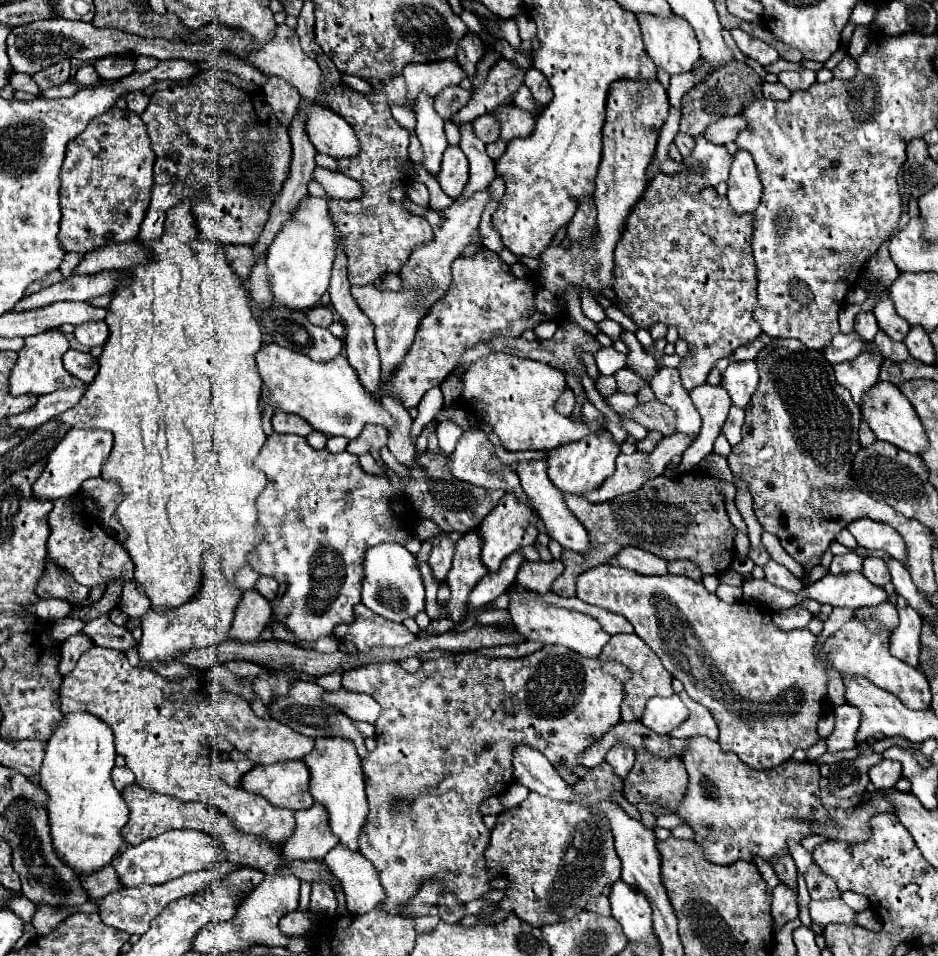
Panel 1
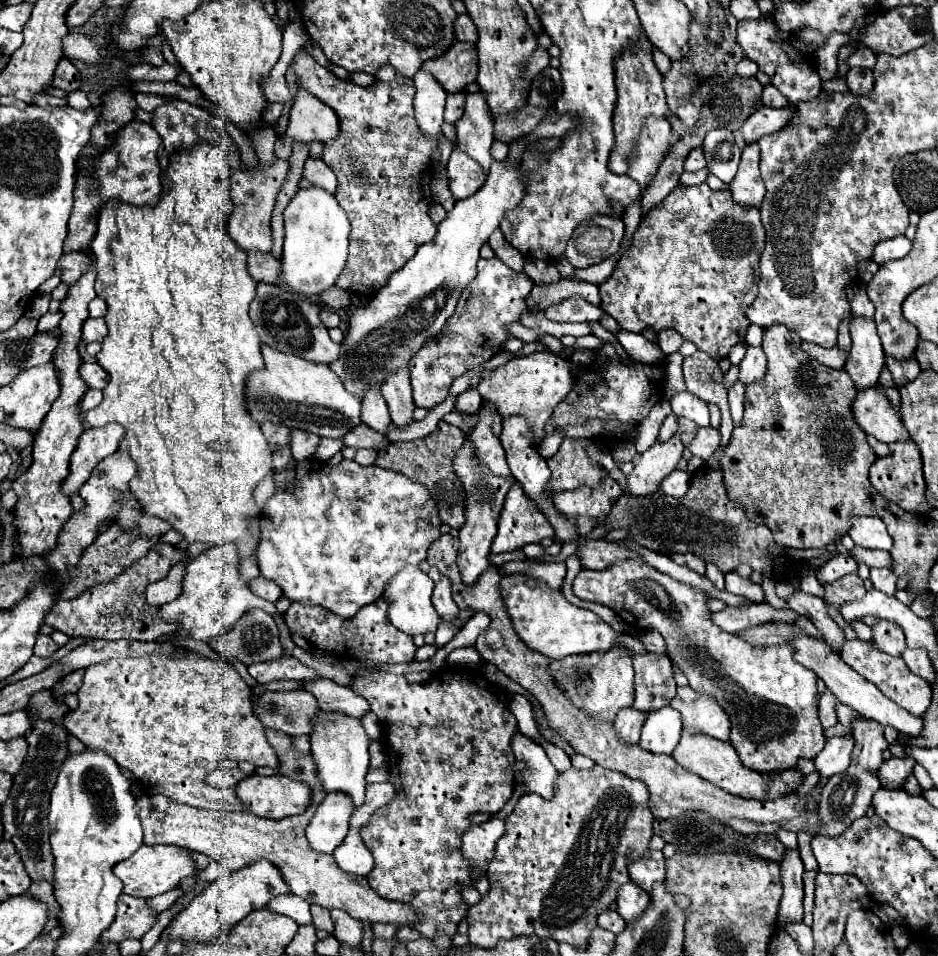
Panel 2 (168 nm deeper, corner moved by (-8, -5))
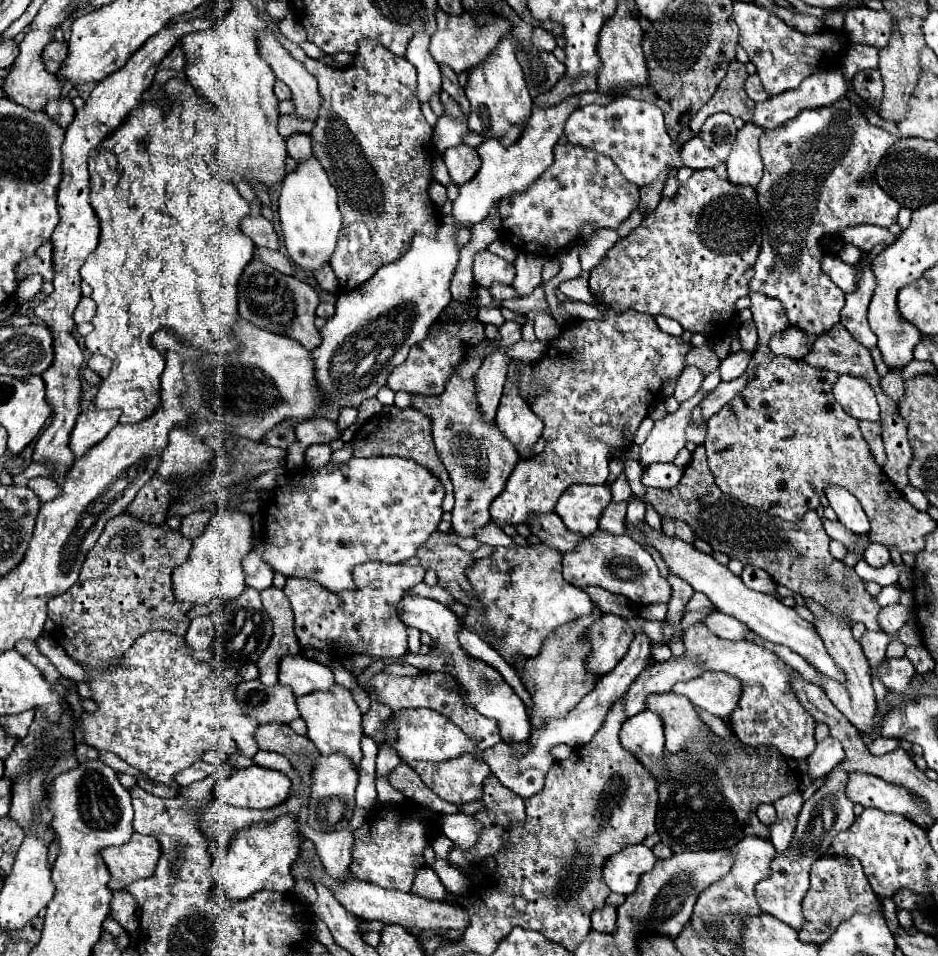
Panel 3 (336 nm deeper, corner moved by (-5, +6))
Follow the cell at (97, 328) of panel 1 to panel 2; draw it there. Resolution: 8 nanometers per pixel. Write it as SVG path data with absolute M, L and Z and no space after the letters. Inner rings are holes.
M88 318L82 326L82 340L84 342L102 342L108 334L104 318Z

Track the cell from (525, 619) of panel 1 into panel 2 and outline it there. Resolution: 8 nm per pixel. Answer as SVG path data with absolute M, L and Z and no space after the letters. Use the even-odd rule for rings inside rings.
M508 574L500 580L500 596L518 638L530 648L550 660L562 660L570 654L588 654L596 650L610 650L620 644L636 654L646 654L644 644L628 634L614 632L600 616L590 610L570 604L562 592L554 592L546 582L528 574Z

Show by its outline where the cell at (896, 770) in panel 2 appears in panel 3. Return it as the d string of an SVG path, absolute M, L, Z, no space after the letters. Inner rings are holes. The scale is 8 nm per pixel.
M875 737L873 743L869 745L869 751L873 755L885 755L885 753L891 753L899 747L899 741L895 739L889 739L889 737Z

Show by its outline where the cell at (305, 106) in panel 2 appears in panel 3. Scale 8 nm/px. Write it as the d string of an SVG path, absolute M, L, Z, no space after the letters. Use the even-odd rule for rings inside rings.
M269 29L259 37L259 49L263 59L271 63L275 77L291 89L295 115L299 119L315 121L323 105L323 97L319 95L319 89L317 89L317 79L277 43L277 39Z

